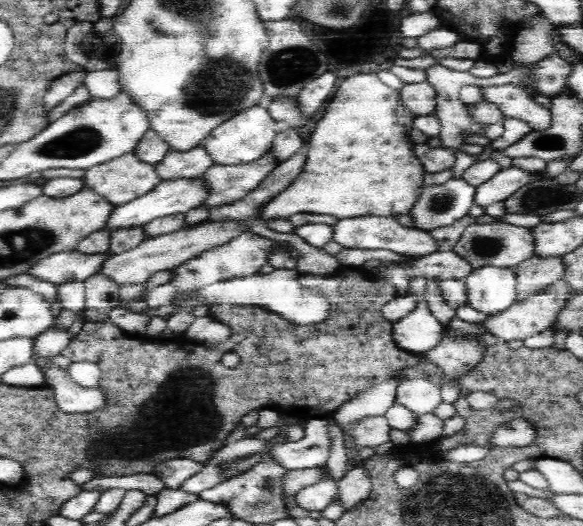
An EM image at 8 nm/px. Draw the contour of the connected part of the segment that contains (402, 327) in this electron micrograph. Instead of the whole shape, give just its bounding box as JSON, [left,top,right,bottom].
[394,302,447,354]

